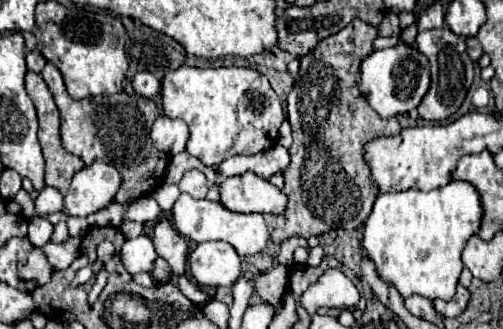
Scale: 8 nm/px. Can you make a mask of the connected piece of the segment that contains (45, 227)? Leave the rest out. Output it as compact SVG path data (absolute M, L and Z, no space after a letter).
M32 216L32 218L28 220L28 240L30 240L32 244L36 244L38 248L42 248L42 246L50 240L52 228L54 228L54 226L52 226L48 220L44 220L42 216Z

